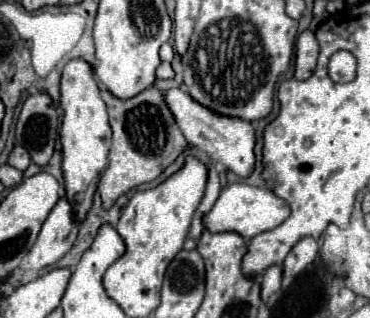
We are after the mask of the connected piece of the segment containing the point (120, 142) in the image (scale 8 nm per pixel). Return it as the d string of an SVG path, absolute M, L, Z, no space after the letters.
M149 87L147 91L125 101L113 97L107 89L101 91L101 97L107 105L109 125L113 129L109 165L99 181L99 195L103 201L103 209L109 209L123 193L157 179L163 173L163 169L169 167L191 145L181 135L173 119L173 113L165 103L163 91L159 91L157 87Z

